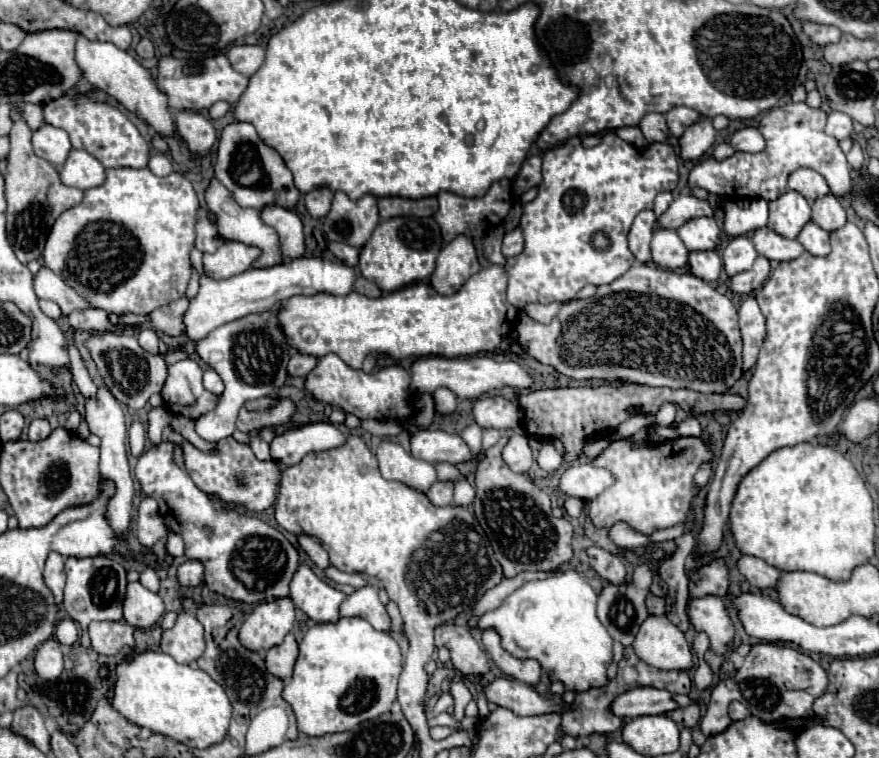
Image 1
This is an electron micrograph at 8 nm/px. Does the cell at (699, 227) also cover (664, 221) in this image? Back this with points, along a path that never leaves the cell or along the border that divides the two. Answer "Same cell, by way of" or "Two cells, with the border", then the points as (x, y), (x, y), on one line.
Two cells, with the border (676, 231), (678, 228), (680, 228), (680, 226), (683, 226), (686, 222), (688, 222), (688, 220), (693, 220), (694, 218), (701, 217), (713, 217)

